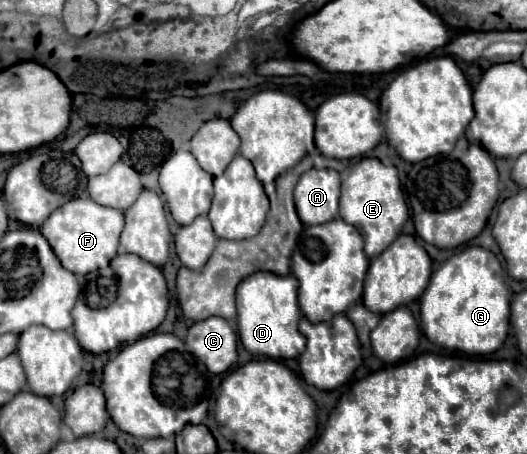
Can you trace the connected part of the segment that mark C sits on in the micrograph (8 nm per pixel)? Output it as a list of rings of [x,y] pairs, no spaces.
[[[208,317],[194,323],[186,335],[186,347],[214,375],[224,373],[238,359],[236,333],[222,317]]]

